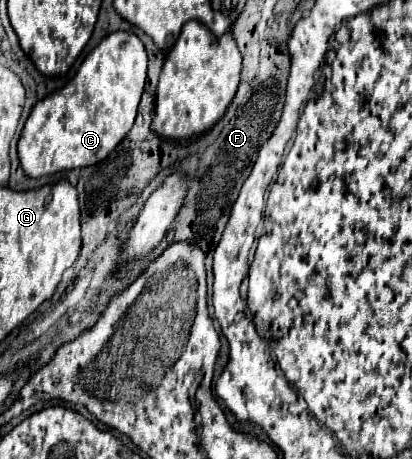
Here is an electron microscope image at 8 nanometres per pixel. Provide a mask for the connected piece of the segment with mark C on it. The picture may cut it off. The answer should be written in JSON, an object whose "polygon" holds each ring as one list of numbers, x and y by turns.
{"polygon":[[129,32,107,34,67,86,33,106,17,144,23,172,39,178,101,162,131,130,145,76,147,54,143,42]]}

